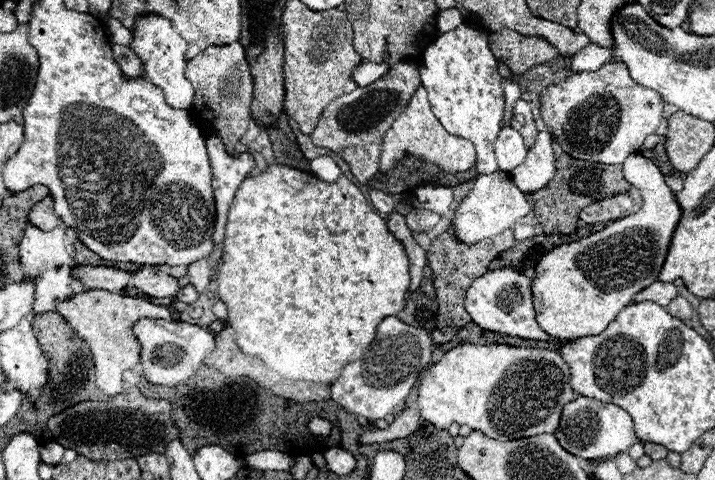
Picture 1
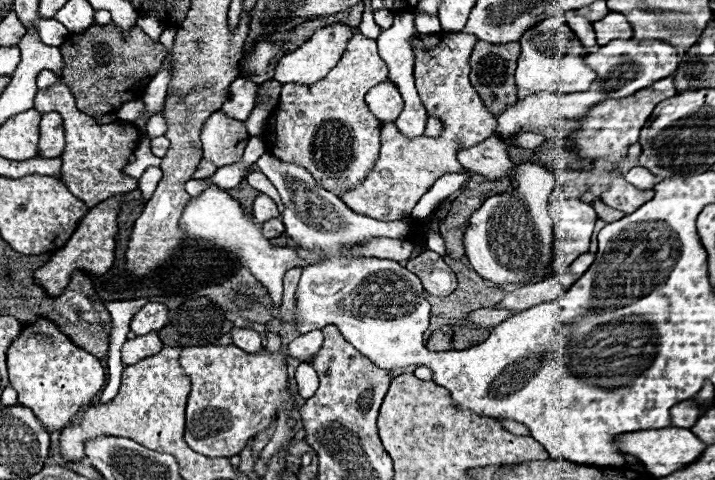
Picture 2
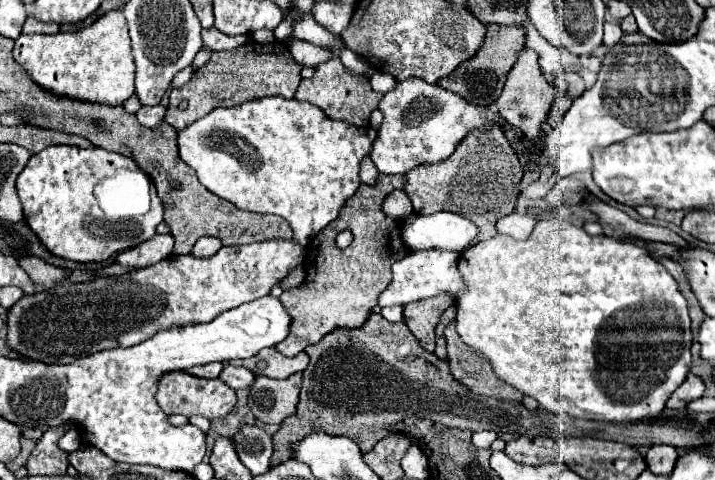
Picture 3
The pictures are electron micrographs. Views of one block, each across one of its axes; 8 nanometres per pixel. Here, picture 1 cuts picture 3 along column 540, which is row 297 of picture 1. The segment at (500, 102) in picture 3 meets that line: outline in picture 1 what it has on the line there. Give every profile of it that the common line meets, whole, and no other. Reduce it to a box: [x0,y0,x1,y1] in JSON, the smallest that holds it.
[58,290,172,398]

